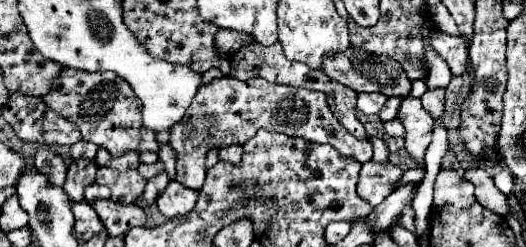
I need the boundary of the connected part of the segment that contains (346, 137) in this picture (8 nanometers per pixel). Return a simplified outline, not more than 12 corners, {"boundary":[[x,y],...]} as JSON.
{"boundary":[[219,78],[171,128],[175,180],[200,190],[211,148],[261,128],[373,156],[323,92]]}

